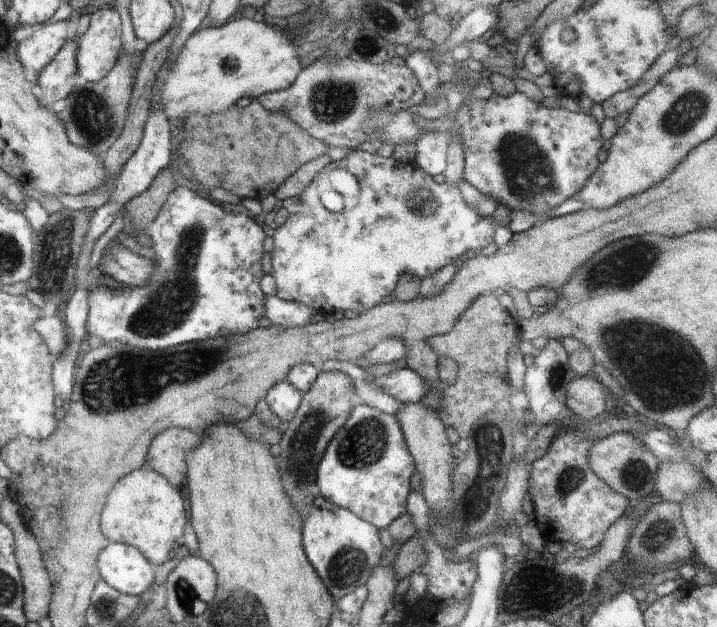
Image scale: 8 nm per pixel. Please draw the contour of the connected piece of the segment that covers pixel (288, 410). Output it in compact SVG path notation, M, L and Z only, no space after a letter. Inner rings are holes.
M286 380L274 384L268 391L265 400L273 414L276 414L284 422L290 422L294 418L298 408L300 408L302 395L302 391L294 388Z

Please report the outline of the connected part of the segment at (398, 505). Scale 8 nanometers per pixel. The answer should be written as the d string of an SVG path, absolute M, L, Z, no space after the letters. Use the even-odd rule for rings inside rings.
M368 405L353 407L346 424L328 443L316 470L317 494L345 508L378 530L407 512L410 476L415 462L394 415Z

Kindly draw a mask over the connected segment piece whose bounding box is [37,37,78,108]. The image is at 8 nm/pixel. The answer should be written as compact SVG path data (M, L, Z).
M73 37L42 71L38 73L37 83L43 95L42 104L46 108L58 100L66 100L74 90L76 76L76 41Z

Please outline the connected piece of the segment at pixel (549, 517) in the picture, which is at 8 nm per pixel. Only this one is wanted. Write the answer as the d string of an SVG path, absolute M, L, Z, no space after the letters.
M571 422L566 432L554 438L547 452L531 463L529 494L533 509L530 513L544 539L572 542L579 548L594 548L602 542L610 526L622 514L627 514L632 501L614 492L592 472L588 452L594 440L586 438L582 434L584 430L585 426Z

